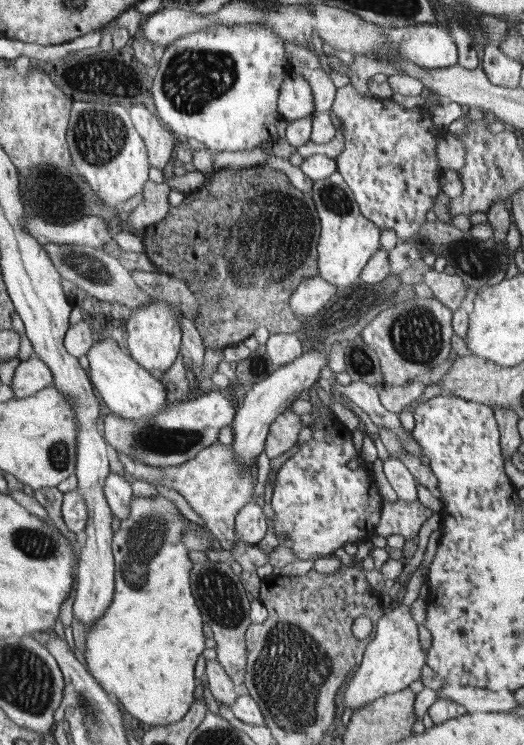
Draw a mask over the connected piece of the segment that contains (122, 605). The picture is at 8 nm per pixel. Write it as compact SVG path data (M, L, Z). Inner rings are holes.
M158 494L154 499L137 498L133 496L131 501L131 512L128 514L126 520L122 520L120 529L113 536L113 556L114 565L116 565L116 590L114 591L114 598L110 601L110 607L104 611L104 615L98 618L96 623L92 623L86 634L86 648L84 648L84 662L88 672L94 676L94 680L104 688L104 690L117 703L120 703L126 712L149 728L169 726L178 720L183 720L186 712L190 710L192 704L192 692L194 692L194 664L196 658L204 652L204 634L202 634L202 616L200 616L200 608L196 606L196 600L192 596L190 590L190 570L192 569L190 558L188 556L190 548L186 548L182 544L182 537L184 531L190 530L188 520L184 517L179 509L168 499Z

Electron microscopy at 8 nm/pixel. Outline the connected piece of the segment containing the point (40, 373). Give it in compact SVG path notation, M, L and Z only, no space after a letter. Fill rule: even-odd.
M33 355L26 361L20 361L14 372L10 388L12 388L15 398L20 399L52 386L53 382L54 376L52 376L50 368L42 362L42 358Z

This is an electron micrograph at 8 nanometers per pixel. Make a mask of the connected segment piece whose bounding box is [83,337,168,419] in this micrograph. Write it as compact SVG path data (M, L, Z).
M97 337L83 359L90 368L90 380L93 380L94 388L98 388L98 394L110 412L126 419L138 419L152 417L168 407L164 386L150 376L148 369L142 368L133 357L124 354L116 340Z

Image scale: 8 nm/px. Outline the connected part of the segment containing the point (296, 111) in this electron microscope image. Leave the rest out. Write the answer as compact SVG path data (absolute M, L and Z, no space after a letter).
M292 70L284 75L277 99L277 109L287 121L314 115L312 90L304 76Z

